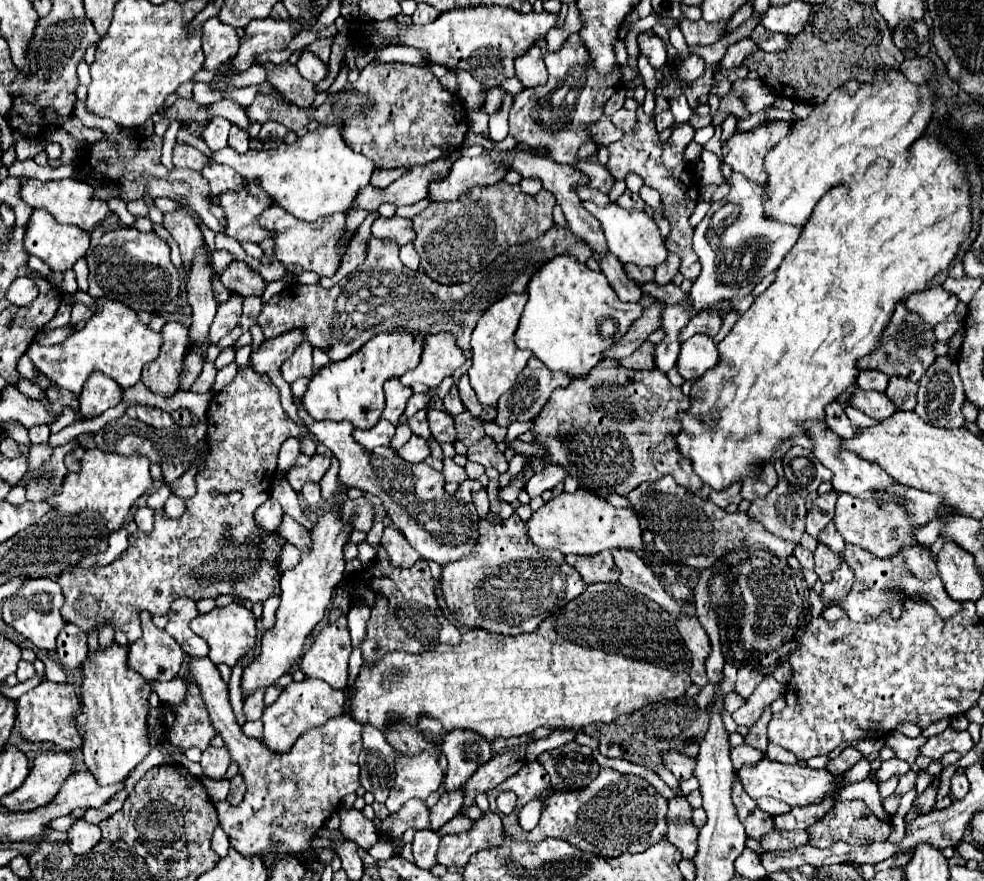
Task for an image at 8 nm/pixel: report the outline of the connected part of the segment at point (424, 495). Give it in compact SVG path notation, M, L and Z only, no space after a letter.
M294 398L300 420L324 444L340 462L338 480L348 488L360 488L374 494L384 504L394 526L404 534L412 548L420 552L422 558L446 564L446 560L458 560L458 556L468 554L474 548L478 536L478 514L474 504L460 502L444 490L444 476L436 472L426 462L410 464L398 456L392 448L376 448L374 452L362 448L352 438L354 426L348 420L342 422L318 422L308 416L300 398Z

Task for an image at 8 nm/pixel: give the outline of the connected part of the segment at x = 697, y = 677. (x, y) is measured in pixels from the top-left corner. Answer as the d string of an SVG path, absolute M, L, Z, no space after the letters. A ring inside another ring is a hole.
M680 616L678 618L678 630L680 630L688 650L692 652L690 678L692 678L694 684L706 686L708 684L706 658L710 654L710 638L708 638L706 630L700 626L700 622L696 618L690 618L690 616Z

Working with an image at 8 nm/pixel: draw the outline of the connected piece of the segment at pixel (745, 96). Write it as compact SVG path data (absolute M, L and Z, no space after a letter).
M760 78L736 80L736 82L732 82L730 92L736 94L746 104L748 114L756 114L756 112L764 110L766 106L772 106L778 100L778 96L774 92L770 92L768 86L760 84Z

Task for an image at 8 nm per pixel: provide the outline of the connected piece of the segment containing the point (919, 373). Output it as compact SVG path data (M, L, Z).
M902 300L896 304L896 310L892 312L892 318L888 320L884 334L888 334L888 336L884 336L880 340L880 344L878 344L880 348L872 350L868 356L858 360L858 370L860 372L880 370L886 376L902 376L902 378L908 378L910 382L918 382L924 376L924 372L928 370L928 366L936 360L934 328L926 320L922 320L922 316L918 316L916 312L910 312Z

